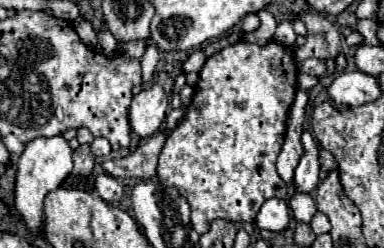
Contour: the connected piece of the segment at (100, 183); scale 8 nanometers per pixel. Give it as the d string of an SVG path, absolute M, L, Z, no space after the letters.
M105 173L97 175L97 179L95 179L95 189L97 189L99 197L101 197L103 201L107 201L107 203L119 203L119 201L123 199L123 187L121 187L121 185L117 183L117 179L111 177L111 175L105 175Z

